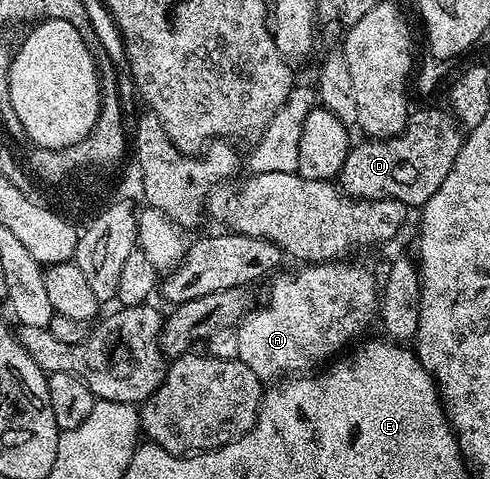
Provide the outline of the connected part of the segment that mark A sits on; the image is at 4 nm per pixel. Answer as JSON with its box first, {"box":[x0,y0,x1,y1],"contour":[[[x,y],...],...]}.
{"box":[236,260,380,380],"contour":[[[346,260],[302,264],[297,268],[299,270],[295,274],[279,273],[269,283],[270,295],[267,296],[266,303],[259,310],[251,309],[236,327],[238,361],[252,368],[252,372],[256,372],[256,376],[263,380],[302,376],[315,368],[325,367],[331,359],[345,351],[342,349],[353,338],[361,339],[361,334],[369,328],[370,321],[375,321],[379,313],[380,290],[377,285],[374,287],[374,278],[368,271],[361,270],[358,266],[349,266]]]}

